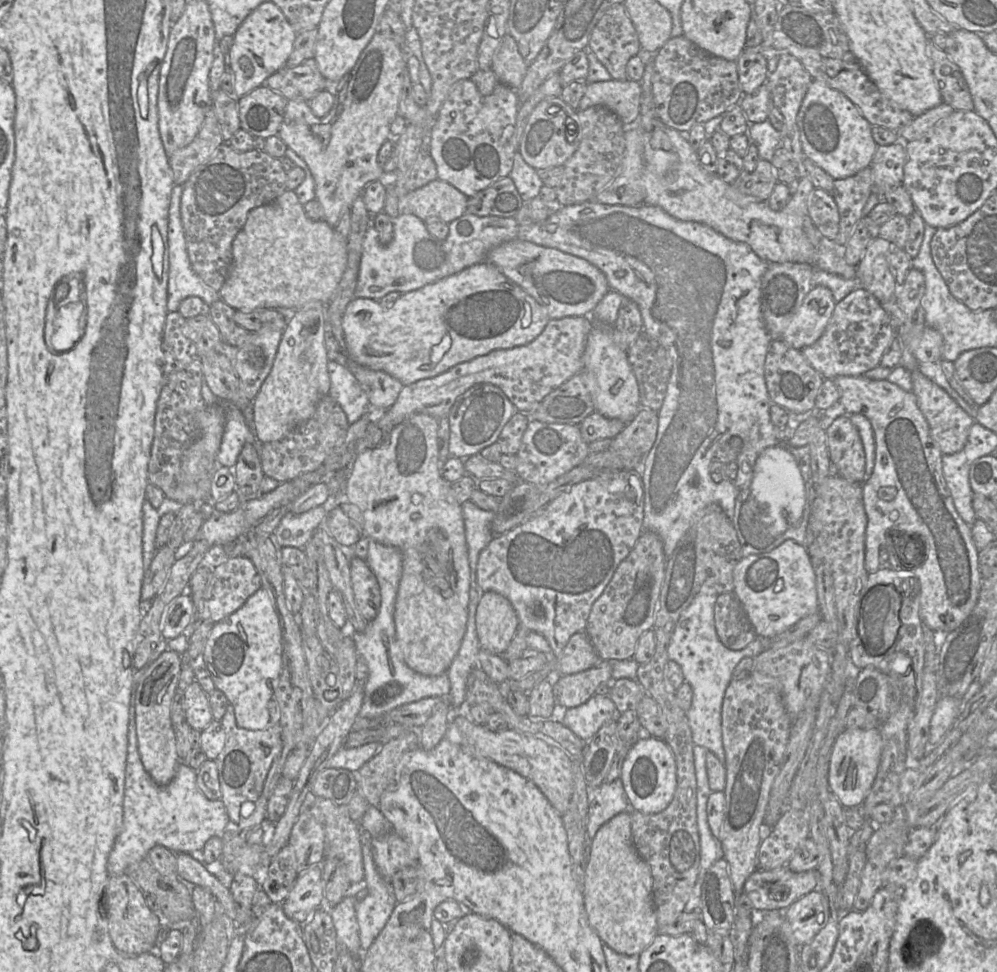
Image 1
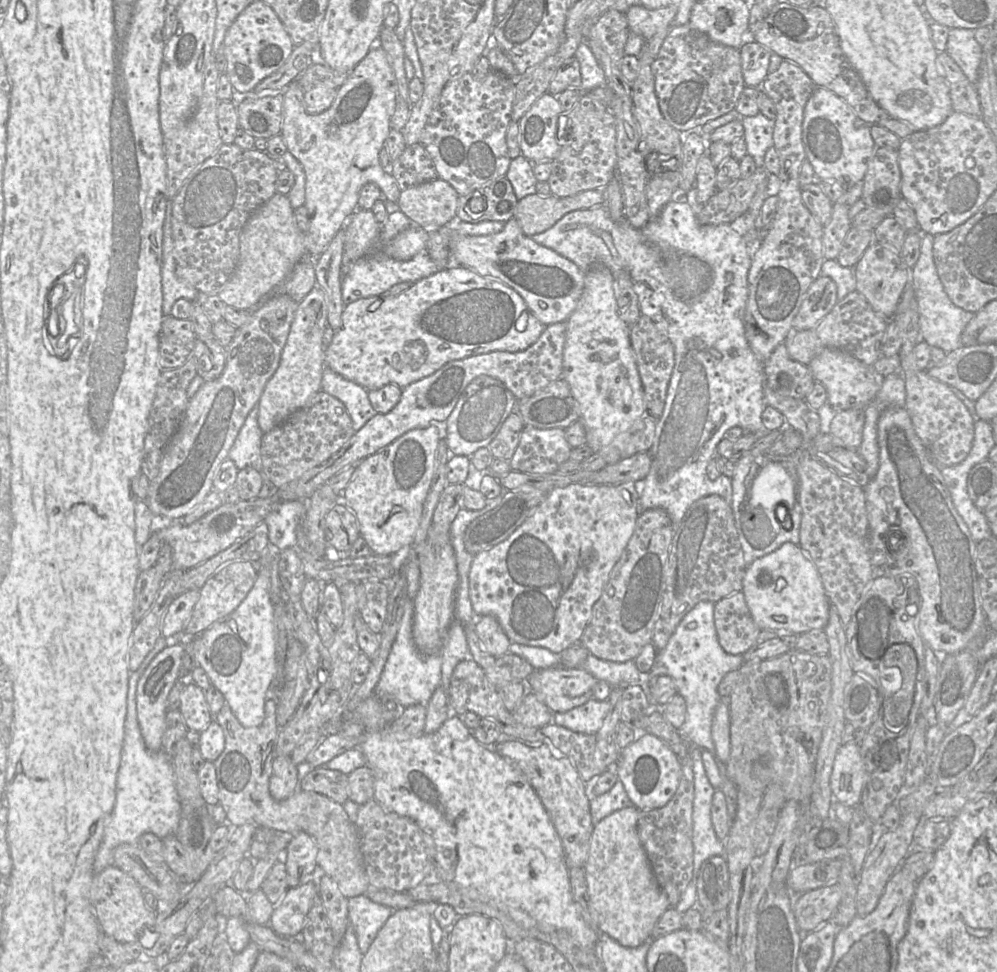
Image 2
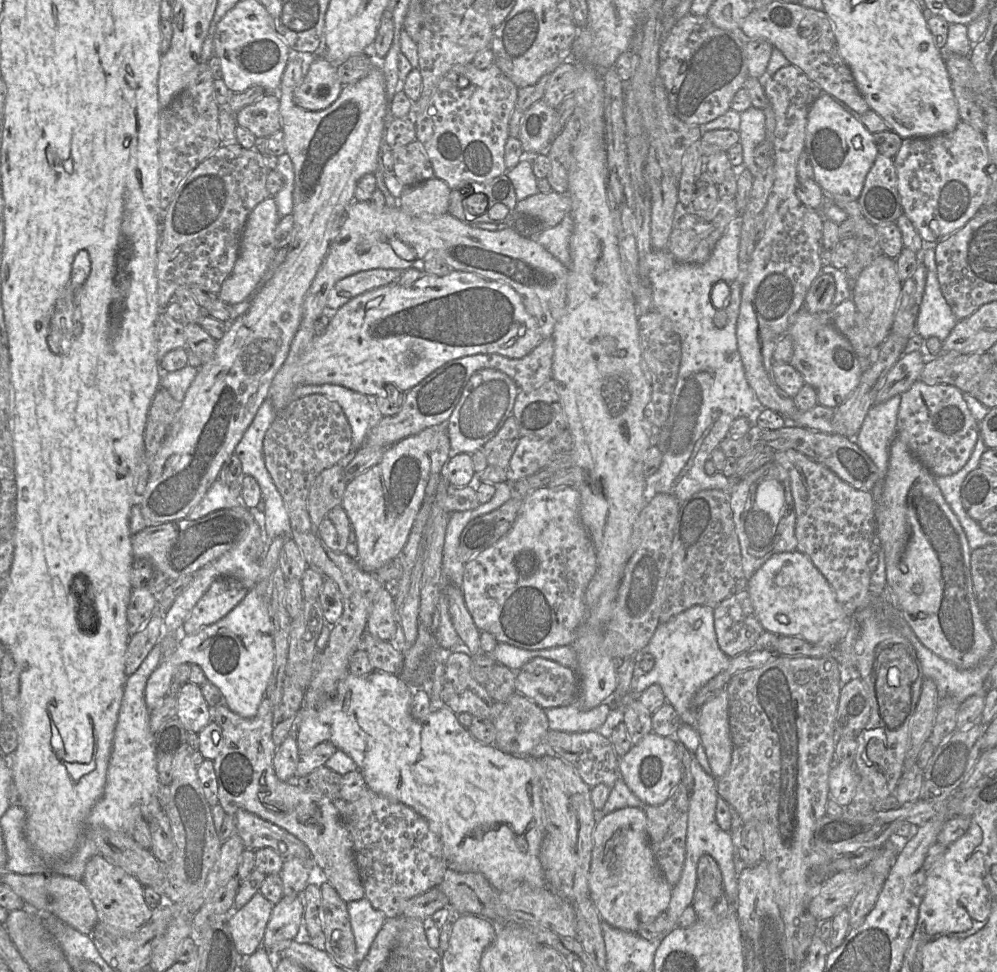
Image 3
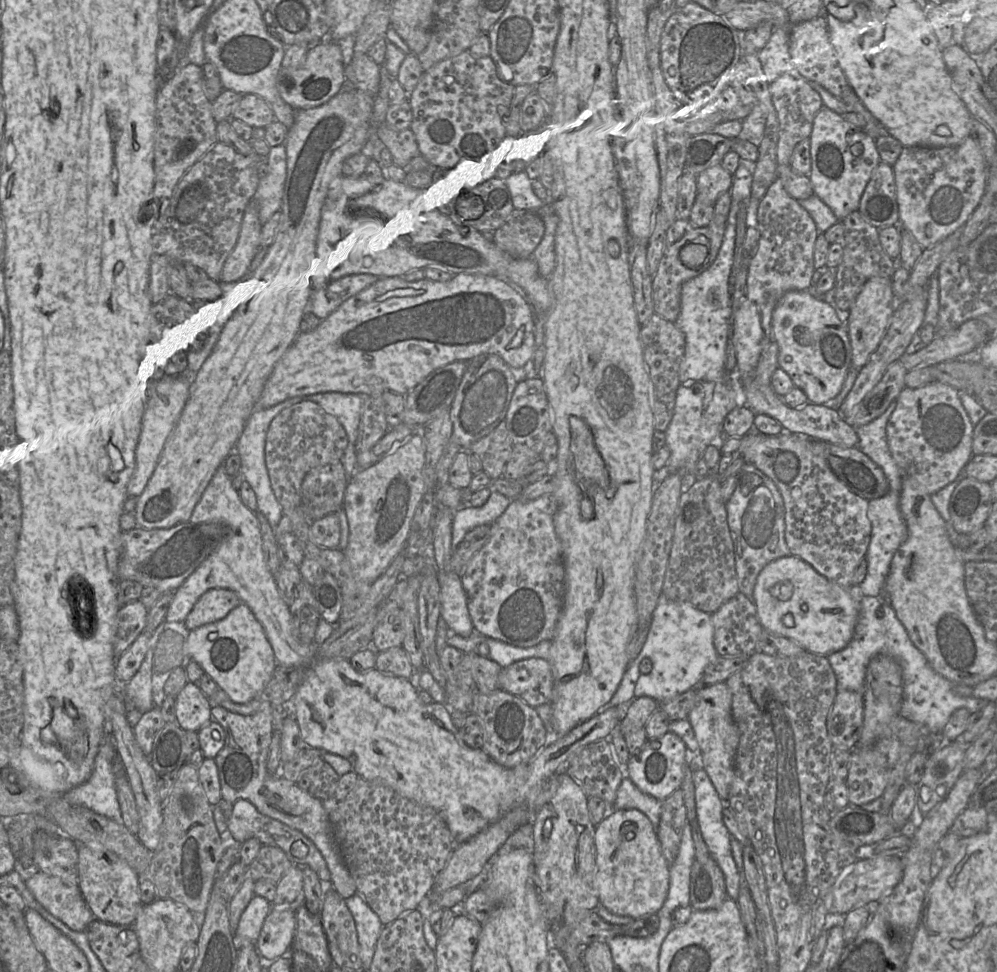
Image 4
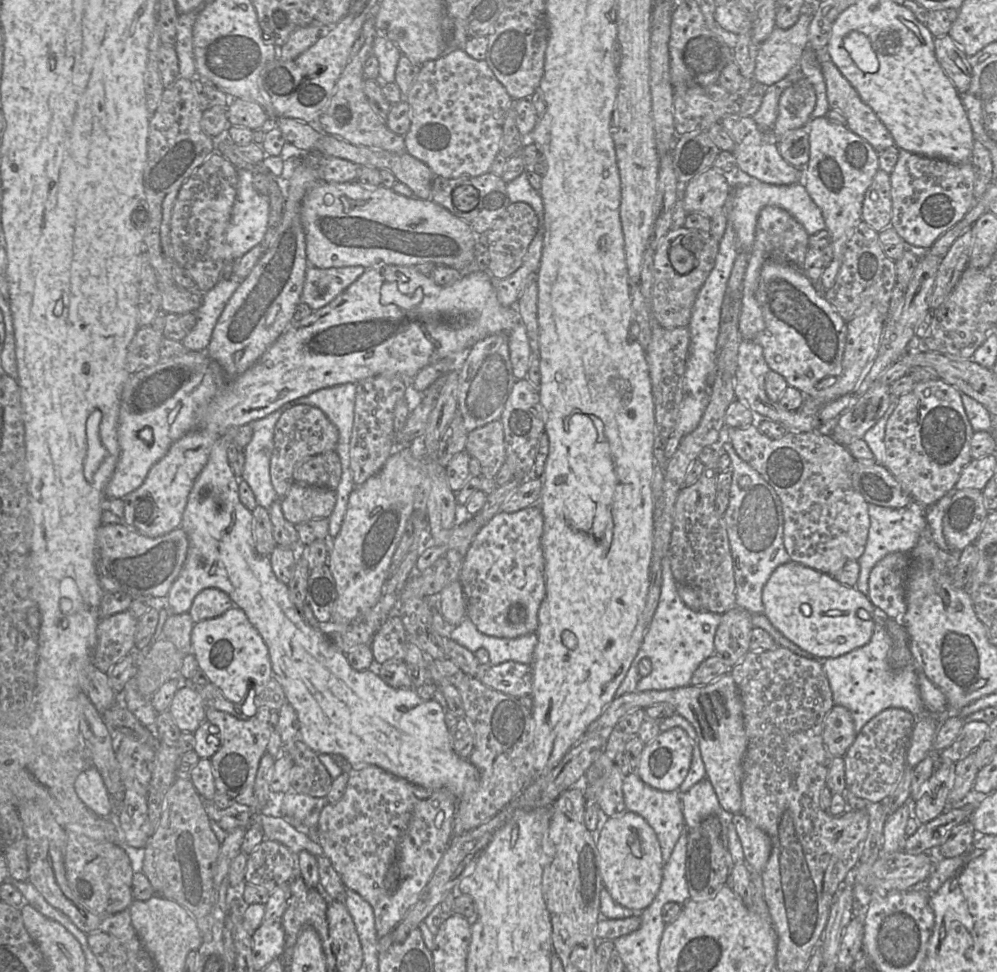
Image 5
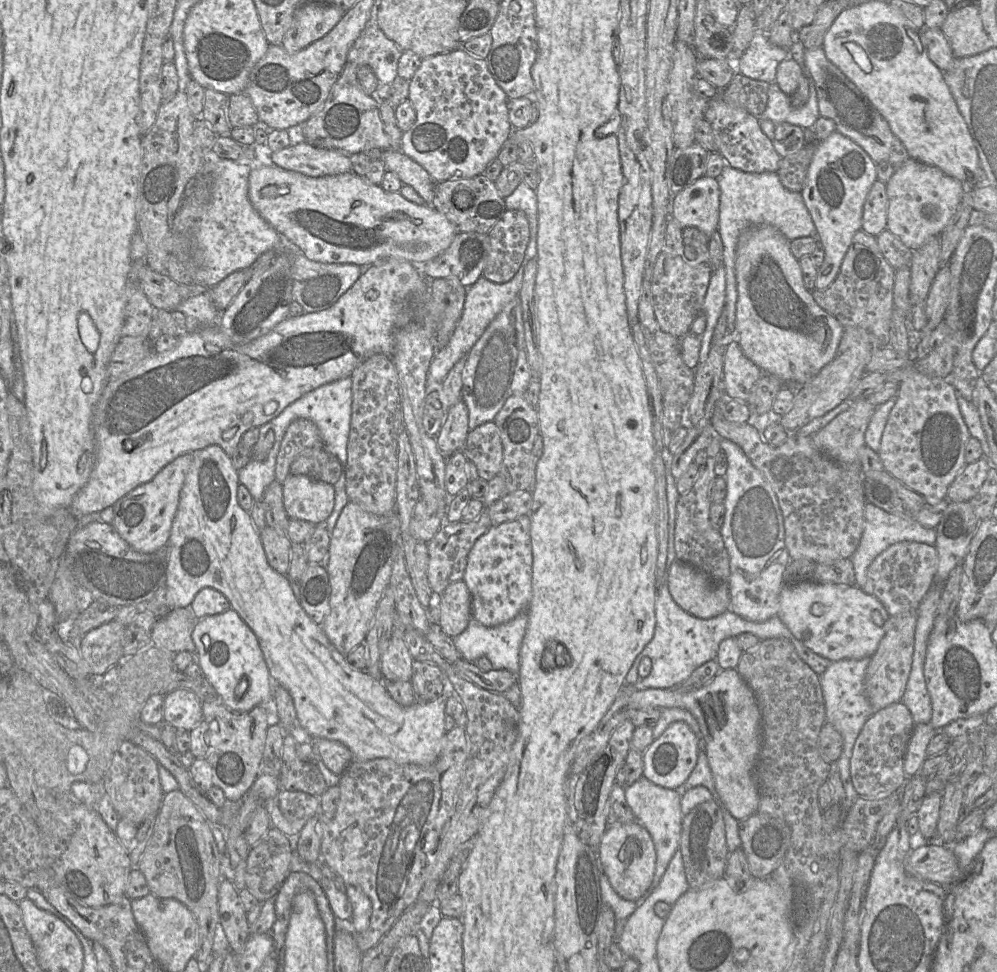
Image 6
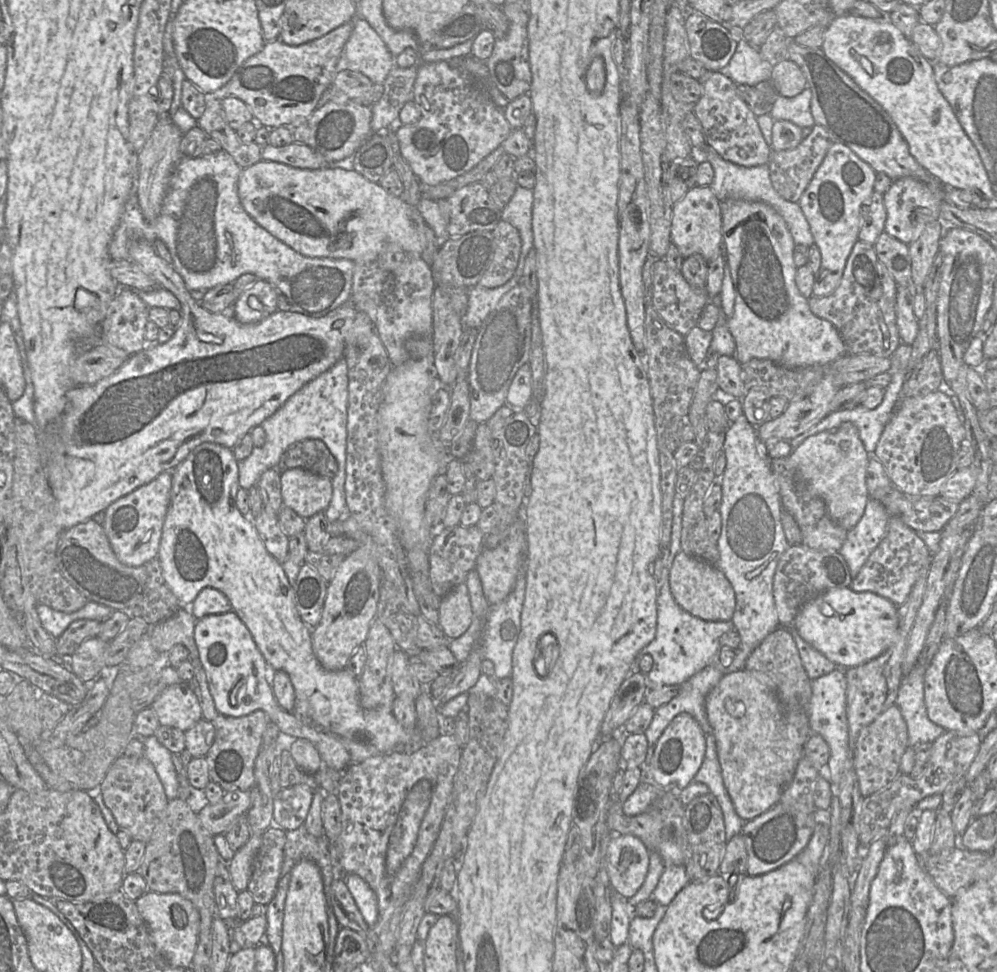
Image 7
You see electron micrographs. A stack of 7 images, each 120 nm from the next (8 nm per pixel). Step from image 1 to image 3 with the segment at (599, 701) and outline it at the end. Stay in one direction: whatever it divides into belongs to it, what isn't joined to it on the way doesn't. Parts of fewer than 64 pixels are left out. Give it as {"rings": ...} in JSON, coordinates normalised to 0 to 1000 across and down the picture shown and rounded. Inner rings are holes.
{"rings":[[[609,721],[592,730],[583,729],[580,722],[546,730],[552,751],[575,754],[601,751],[613,729],[612,721]]]}

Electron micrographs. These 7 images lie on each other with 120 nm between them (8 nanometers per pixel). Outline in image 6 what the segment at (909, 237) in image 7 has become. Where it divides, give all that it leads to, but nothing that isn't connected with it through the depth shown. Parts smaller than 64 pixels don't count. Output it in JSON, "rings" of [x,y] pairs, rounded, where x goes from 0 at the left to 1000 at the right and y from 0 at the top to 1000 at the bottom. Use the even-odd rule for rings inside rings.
{"rings":[[[912,162],[898,173],[889,188],[890,234],[911,255],[918,257],[937,242],[942,242],[958,220],[969,191],[941,172]]]}

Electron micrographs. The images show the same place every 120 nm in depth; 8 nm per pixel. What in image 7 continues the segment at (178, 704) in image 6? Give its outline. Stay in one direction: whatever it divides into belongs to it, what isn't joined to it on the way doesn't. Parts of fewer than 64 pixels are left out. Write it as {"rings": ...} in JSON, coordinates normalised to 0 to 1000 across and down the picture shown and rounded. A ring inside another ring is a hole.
{"rings":[[[181,702],[166,708],[153,722],[160,746],[188,752],[201,742],[203,729],[190,702]]]}

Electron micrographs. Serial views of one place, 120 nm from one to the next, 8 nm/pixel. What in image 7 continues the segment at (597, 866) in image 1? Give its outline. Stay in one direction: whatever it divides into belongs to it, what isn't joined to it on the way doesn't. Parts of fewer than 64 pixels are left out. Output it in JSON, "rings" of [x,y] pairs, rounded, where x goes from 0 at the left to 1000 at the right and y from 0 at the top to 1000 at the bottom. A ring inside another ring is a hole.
{"rings":[[[635,859],[613,862],[608,877],[608,892],[614,915],[631,925],[644,912],[652,888],[652,877]]]}

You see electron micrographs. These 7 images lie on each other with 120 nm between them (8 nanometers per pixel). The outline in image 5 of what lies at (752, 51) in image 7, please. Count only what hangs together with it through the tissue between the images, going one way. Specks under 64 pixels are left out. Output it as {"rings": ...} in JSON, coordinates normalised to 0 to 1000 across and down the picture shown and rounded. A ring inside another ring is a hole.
{"rings":[[[804,13],[790,30],[777,29],[761,46],[756,81],[772,88],[786,81],[793,71],[801,69],[803,57],[810,45],[814,13]]]}

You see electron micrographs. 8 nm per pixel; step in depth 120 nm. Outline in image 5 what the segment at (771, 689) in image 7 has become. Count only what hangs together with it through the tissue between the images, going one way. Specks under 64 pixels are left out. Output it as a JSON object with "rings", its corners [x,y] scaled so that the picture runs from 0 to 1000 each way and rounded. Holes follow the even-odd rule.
{"rings":[[[732,692],[707,705],[691,705],[663,711],[637,711],[617,717],[589,748],[588,753],[600,753],[603,758],[610,760],[615,748],[628,735],[636,729],[648,729],[660,723],[673,724],[678,734],[695,747],[701,761],[708,799],[714,807],[723,830],[732,837],[743,836],[744,782],[749,770],[749,757],[740,709]]]}

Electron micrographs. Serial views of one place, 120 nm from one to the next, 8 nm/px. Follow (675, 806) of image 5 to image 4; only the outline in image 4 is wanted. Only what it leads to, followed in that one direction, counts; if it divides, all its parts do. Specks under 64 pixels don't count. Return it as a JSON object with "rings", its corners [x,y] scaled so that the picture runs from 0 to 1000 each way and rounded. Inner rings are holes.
{"rings":[[[626,798],[623,807],[619,813],[618,823],[615,827],[616,832],[627,833],[627,832],[639,832],[646,836],[654,846],[655,851],[658,852],[661,849],[663,838],[664,824],[644,815],[630,798]]]}

